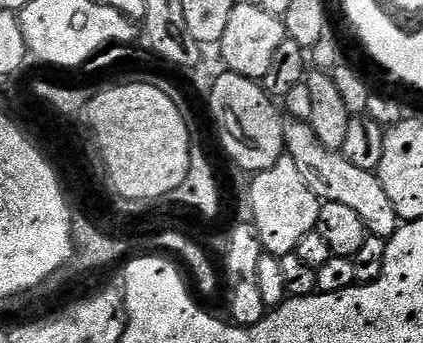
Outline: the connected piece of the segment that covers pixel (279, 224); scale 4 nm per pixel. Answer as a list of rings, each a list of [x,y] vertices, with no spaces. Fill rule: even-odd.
[[[287,154],[271,165],[271,169],[256,172],[252,179],[253,184],[249,187],[249,207],[253,210],[251,221],[257,227],[262,248],[278,257],[296,252],[299,241],[317,229],[322,200],[309,188],[307,181],[303,181],[303,173],[299,173],[295,161],[291,161]]]

